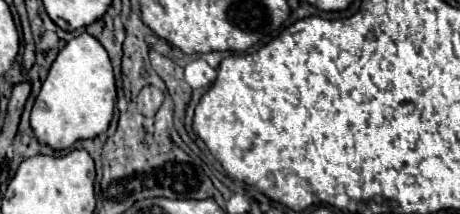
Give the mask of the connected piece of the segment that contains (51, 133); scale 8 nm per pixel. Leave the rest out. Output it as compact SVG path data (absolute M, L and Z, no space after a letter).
M86 32L70 40L50 66L38 98L46 108L40 114L30 114L30 126L36 138L52 150L66 150L78 140L96 138L106 132L114 114L117 93L113 67L104 46Z

